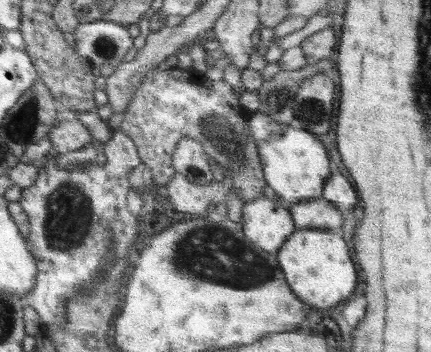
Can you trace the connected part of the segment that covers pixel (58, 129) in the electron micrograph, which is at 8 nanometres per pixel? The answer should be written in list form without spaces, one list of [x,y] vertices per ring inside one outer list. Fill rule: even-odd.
[[[75,117],[73,120],[67,118],[61,121],[61,124],[55,126],[47,137],[53,143],[52,155],[79,150],[91,145],[91,140],[93,140],[90,129]]]

